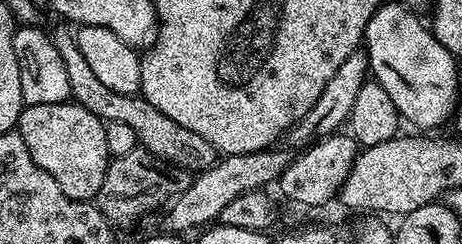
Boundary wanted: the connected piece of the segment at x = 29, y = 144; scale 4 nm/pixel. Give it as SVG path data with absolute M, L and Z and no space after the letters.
M75 100L60 103L26 105L18 120L16 131L24 139L24 147L36 163L60 186L68 199L93 202L112 160L108 139L104 135L106 122L82 107Z

